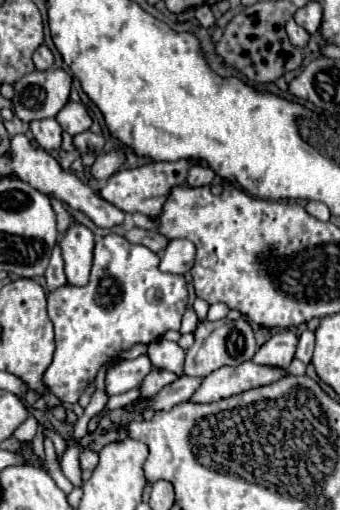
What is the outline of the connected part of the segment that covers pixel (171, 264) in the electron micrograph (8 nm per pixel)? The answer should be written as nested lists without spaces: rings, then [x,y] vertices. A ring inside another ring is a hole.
[[[186,238],[170,240],[166,250],[162,252],[160,270],[170,274],[186,274],[194,266],[194,256],[196,256],[196,246],[190,240]]]

